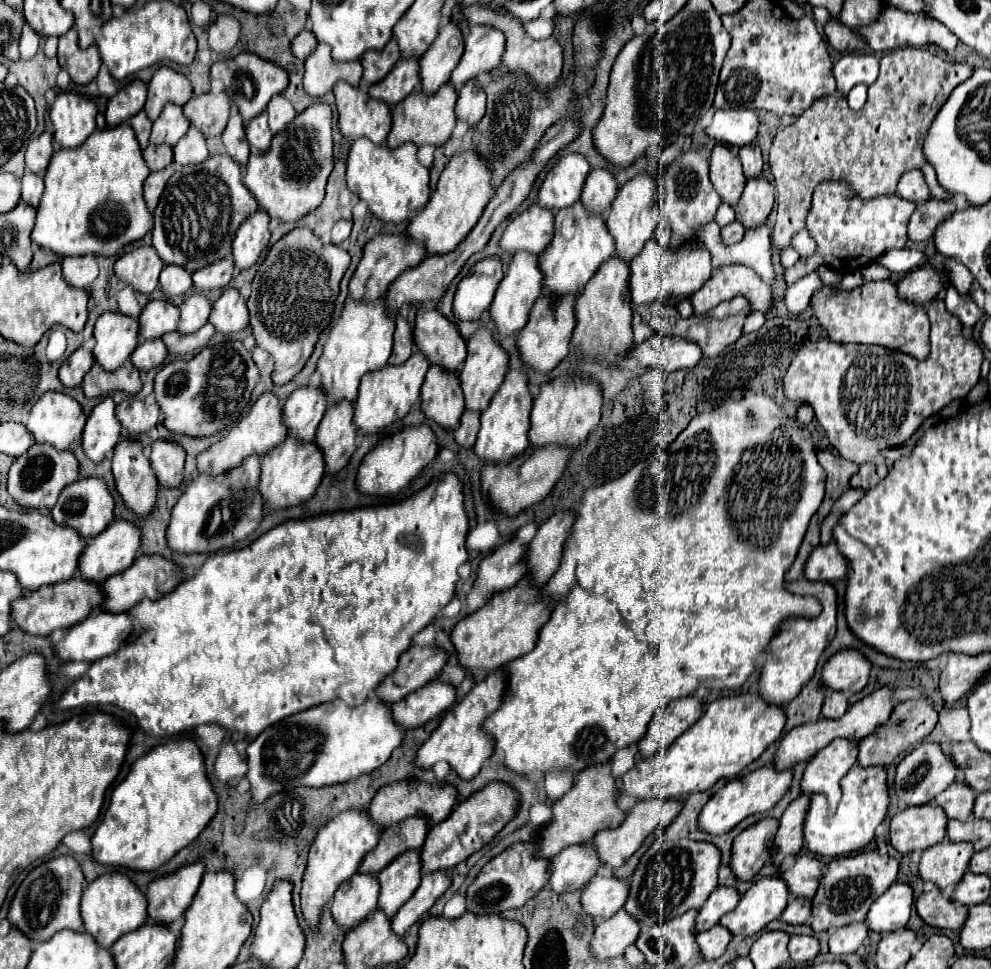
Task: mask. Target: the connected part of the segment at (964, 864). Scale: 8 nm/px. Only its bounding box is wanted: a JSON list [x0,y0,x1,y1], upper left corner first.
[920,838,974,890]

